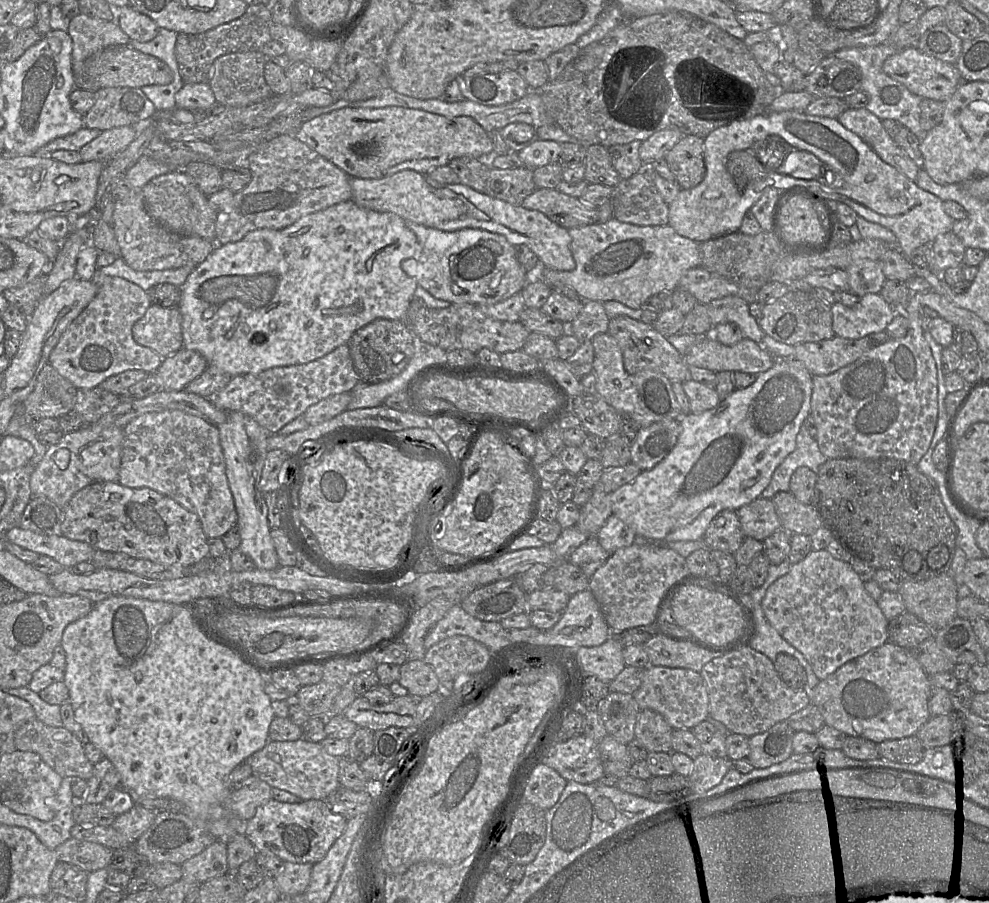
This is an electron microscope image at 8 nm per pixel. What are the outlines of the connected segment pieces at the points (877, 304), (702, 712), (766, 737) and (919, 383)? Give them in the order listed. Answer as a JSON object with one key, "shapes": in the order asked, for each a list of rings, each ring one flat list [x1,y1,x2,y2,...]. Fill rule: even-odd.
{"shapes":[[[865,294,851,307,840,303,831,306,835,336,860,339,885,331,896,311,880,294]],[[649,665,645,668,640,687,632,694,640,709,651,709,660,713,673,729,692,729,709,717,708,692,701,674,690,669]],[[781,721,765,732,750,736,748,761,754,768,765,768,786,760,793,754,794,732,787,721]],[[921,311,903,312,909,320,909,330,905,337,901,339,890,339,887,342,871,348,864,353,858,360,843,367,836,372,813,376,813,390,811,396,811,416,816,425,816,441,823,455,828,459,857,458,857,459,879,459,889,458,898,459,917,465,920,459,927,452,932,441,938,417,938,379,935,360,931,349,923,336,921,327]]]}

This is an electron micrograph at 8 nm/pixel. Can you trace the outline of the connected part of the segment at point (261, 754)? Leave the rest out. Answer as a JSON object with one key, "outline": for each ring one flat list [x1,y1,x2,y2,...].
{"outline":[[301,738,296,741,269,741,245,761,251,766,252,775,273,788,288,791,301,800,325,800,340,786,339,759,328,754,319,743]]}

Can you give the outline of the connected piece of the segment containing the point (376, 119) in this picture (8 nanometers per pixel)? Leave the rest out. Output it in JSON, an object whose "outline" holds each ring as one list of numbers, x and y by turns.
{"outline":[[394,106,341,108,306,121,293,135,347,175,362,179,383,178,405,169,427,174,454,158,486,159,494,155,488,133,471,117,446,118]]}

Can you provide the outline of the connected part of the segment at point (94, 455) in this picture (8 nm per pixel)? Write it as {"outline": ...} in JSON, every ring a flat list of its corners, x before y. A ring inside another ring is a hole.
{"outline":[[89,424,77,431,64,433,60,442,47,446,45,455,30,477,32,496,45,496,61,510,69,500,84,487,96,482,117,482,123,449,123,428,102,427],[60,449,69,451,69,462,65,469,54,463,54,455]]}

